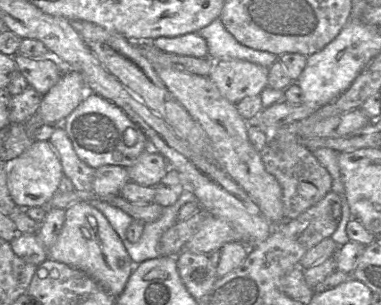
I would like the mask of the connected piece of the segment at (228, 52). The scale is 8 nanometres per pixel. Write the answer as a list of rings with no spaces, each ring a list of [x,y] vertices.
[[[219,18],[197,33],[206,40],[208,55],[214,61],[239,59],[269,68],[278,59],[278,56],[272,53],[255,50],[240,44],[225,29]]]

